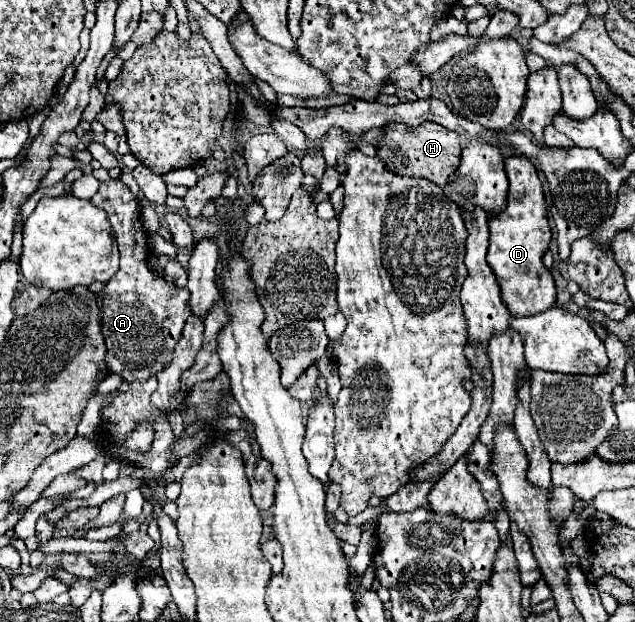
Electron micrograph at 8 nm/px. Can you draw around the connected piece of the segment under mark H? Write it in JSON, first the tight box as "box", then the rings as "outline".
{"box":[376,123,460,187],"outline":[[[388,123],[383,127],[385,134],[392,135],[393,132],[398,133],[398,139],[385,140],[384,135],[376,145],[376,155],[382,159],[382,163],[386,165],[386,169],[390,169],[396,175],[408,175],[408,177],[420,177],[420,179],[428,179],[434,185],[444,187],[448,183],[448,177],[458,169],[458,161],[460,161],[460,137],[454,131],[444,129],[438,123],[422,123],[418,129],[408,129],[403,123]]]}

